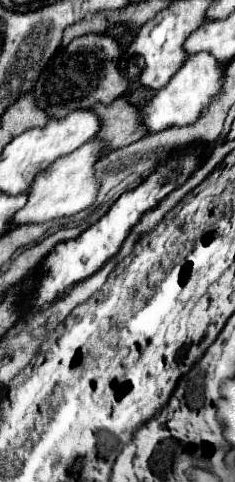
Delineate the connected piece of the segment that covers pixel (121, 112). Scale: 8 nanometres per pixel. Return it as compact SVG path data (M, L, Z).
M124 97L110 105L94 105L92 111L102 119L102 127L96 139L104 143L106 151L126 147L144 137L140 113Z

